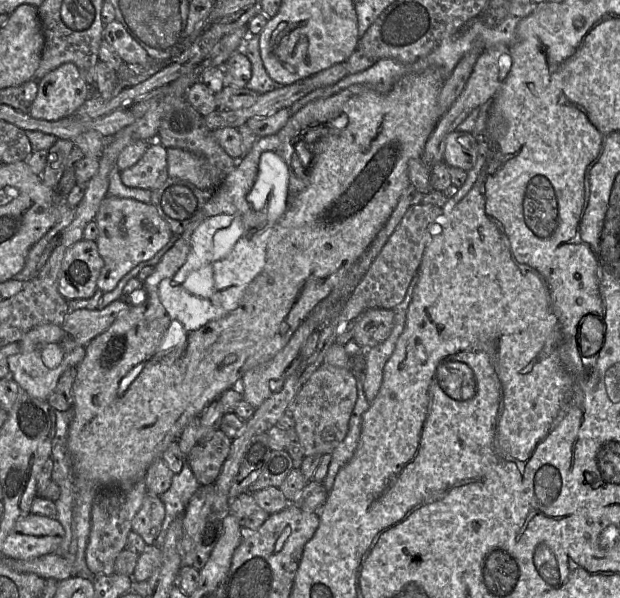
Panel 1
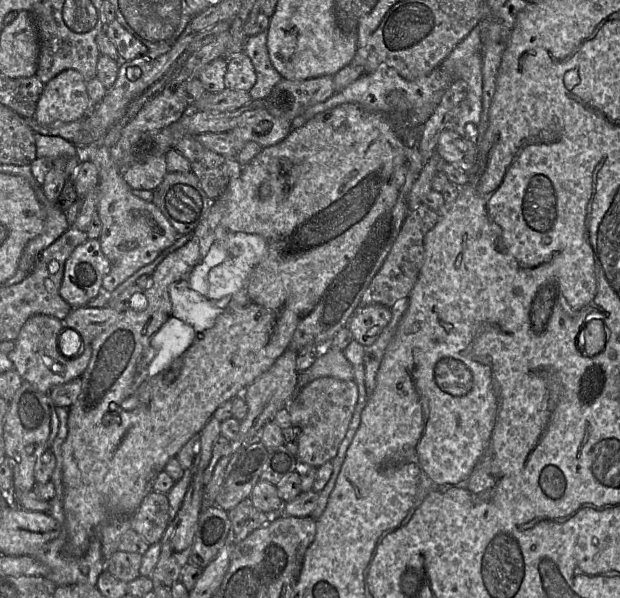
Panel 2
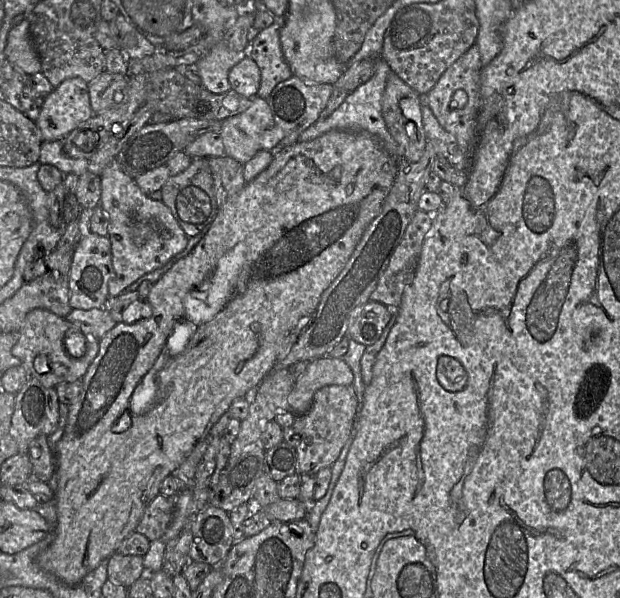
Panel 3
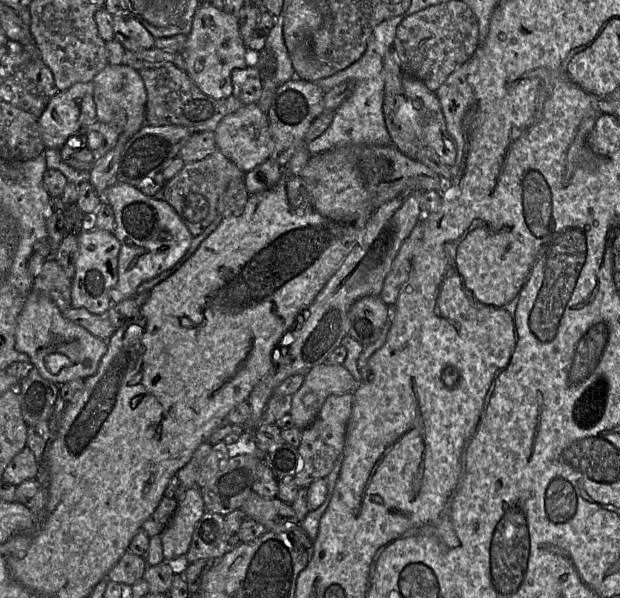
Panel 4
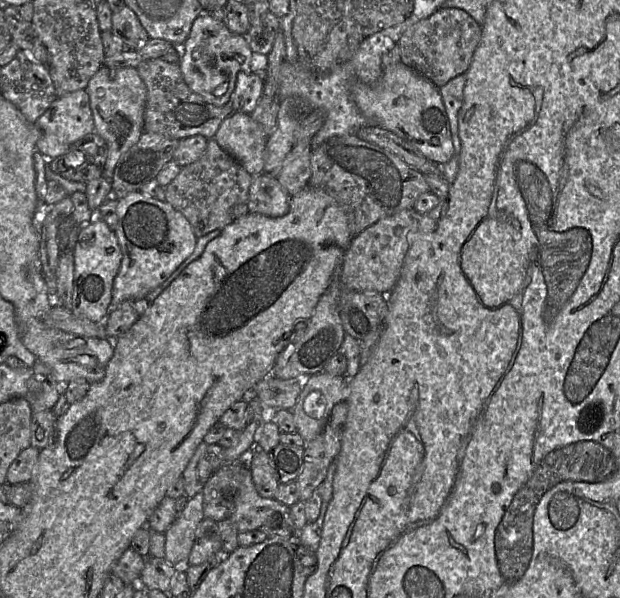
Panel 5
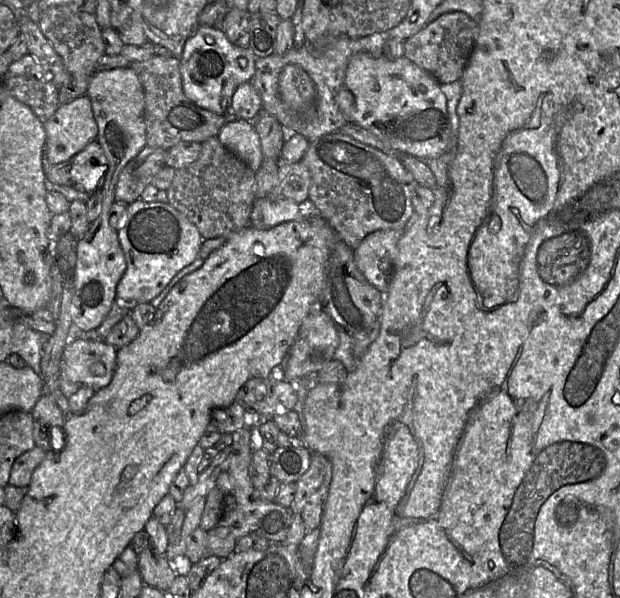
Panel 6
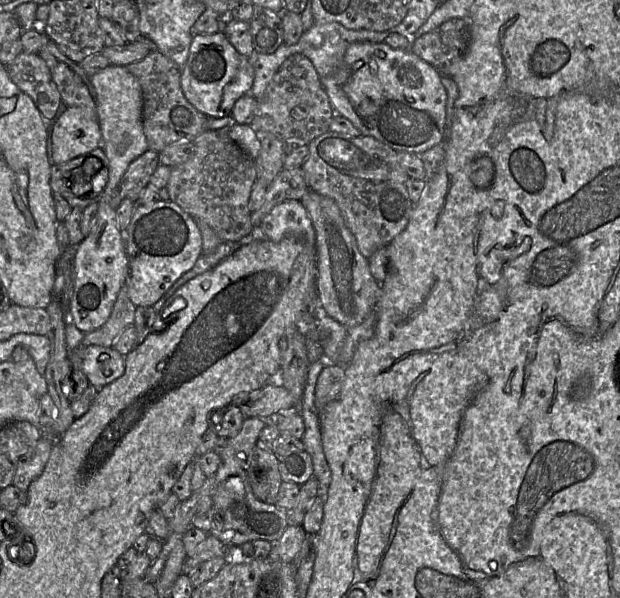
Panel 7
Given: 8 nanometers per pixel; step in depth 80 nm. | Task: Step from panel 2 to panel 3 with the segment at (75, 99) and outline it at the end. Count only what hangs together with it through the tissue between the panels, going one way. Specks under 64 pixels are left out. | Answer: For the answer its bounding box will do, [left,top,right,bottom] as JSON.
[35,77,93,141]

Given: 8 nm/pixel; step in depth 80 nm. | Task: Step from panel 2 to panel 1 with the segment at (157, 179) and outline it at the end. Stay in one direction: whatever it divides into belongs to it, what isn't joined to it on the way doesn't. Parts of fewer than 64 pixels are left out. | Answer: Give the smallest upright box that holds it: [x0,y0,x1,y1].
[121,141,169,190]

